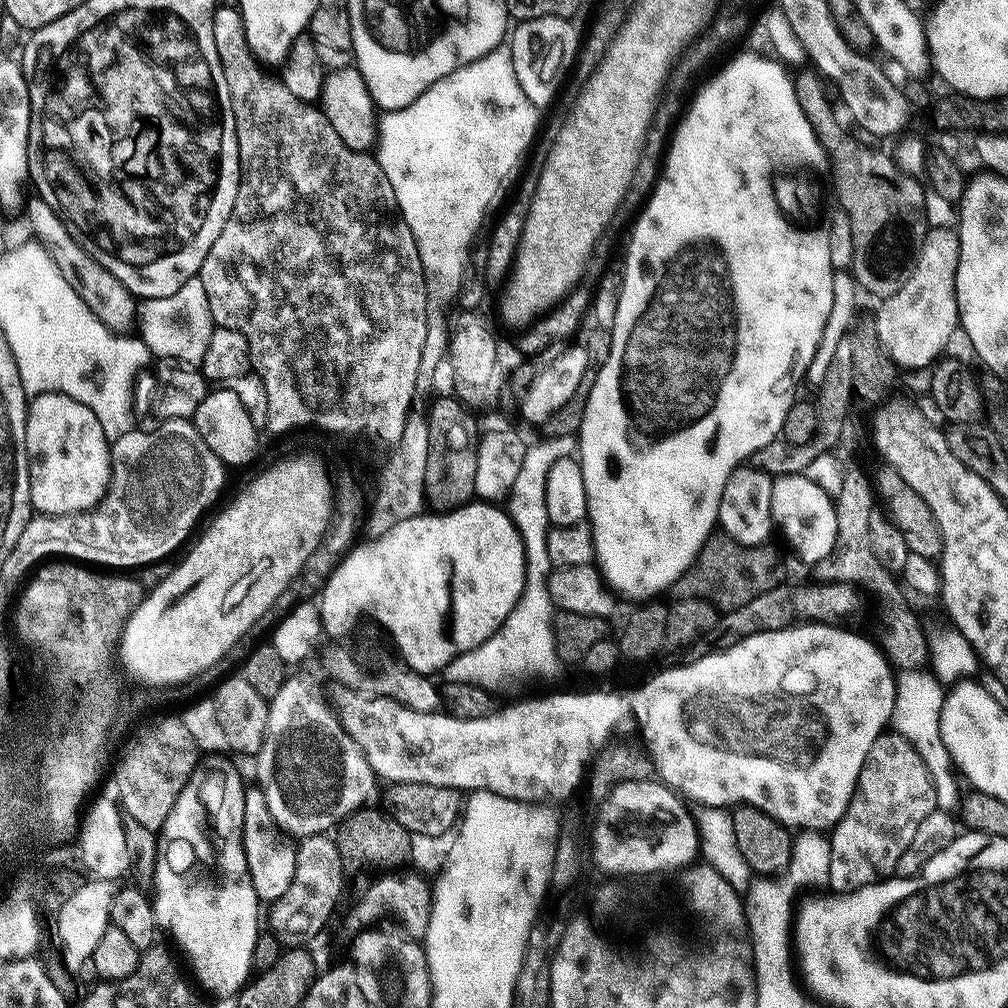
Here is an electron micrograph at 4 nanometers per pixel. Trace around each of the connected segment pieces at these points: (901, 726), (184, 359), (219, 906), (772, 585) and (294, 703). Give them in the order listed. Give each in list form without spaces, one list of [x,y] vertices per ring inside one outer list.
[[[905,671],[899,677],[896,686],[896,705],[892,711],[892,718],[895,731],[907,737],[920,751],[920,757],[926,762],[936,791],[937,809],[942,812],[955,813],[960,807],[962,791],[960,792],[961,781],[954,769],[952,755],[940,732],[940,715],[943,712],[945,695],[945,685],[938,681],[931,671]]]
[[[199,278],[186,281],[166,298],[140,300],[134,312],[134,320],[137,325],[140,323],[139,339],[143,340],[153,357],[160,356],[156,358],[196,366],[206,354],[206,346],[210,346],[214,325],[206,302],[206,290],[202,290]]]
[[[197,767],[182,794],[178,794],[174,810],[158,829],[156,876],[151,897],[157,925],[163,931],[165,928],[176,939],[177,946],[188,955],[200,979],[199,987],[205,993],[213,992],[216,996],[229,998],[235,997],[250,979],[252,951],[256,936],[262,930],[262,901],[257,898],[248,879],[244,853],[245,791],[246,784],[240,781],[234,769]]]
[[[713,534],[700,547],[700,552],[688,569],[676,579],[674,592],[681,600],[702,598],[722,610],[729,610],[751,602],[767,591],[775,591],[785,580],[784,560],[772,546],[746,546],[726,535]]]
[[[289,675],[269,703],[266,734],[254,757],[255,783],[266,798],[266,806],[276,825],[293,838],[319,836],[335,829],[346,816],[371,801],[368,799],[378,785],[378,777],[370,762],[366,762],[358,742],[346,734],[335,707],[325,697],[324,700],[312,689],[310,681]]]

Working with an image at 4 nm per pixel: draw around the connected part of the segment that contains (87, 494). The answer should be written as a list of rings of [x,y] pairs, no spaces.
[[[41,392],[27,401],[24,449],[28,459],[28,490],[37,513],[61,516],[86,512],[104,496],[110,475],[110,441],[90,409],[69,396]]]

